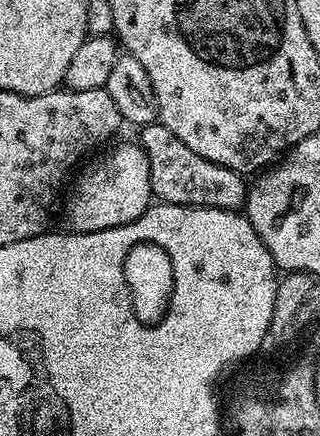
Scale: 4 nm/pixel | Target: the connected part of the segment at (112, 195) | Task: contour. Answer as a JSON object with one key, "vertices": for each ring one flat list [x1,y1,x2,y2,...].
{"vertices":[[140,143,121,144,118,148,110,147,106,156,101,156,77,180,77,189,69,200,69,209,65,216,69,219,68,227,74,232,94,232,107,230,115,226,123,226,127,222,135,222,149,207,154,199,151,190,151,170,147,162,147,154,141,149]]}

